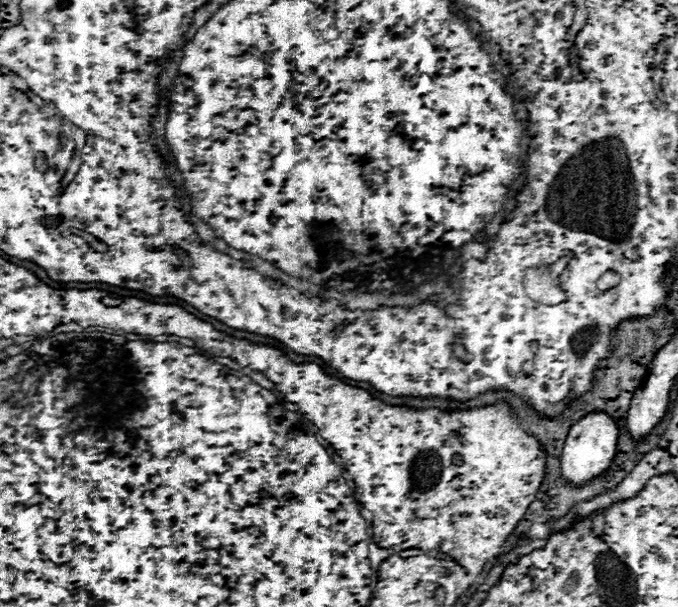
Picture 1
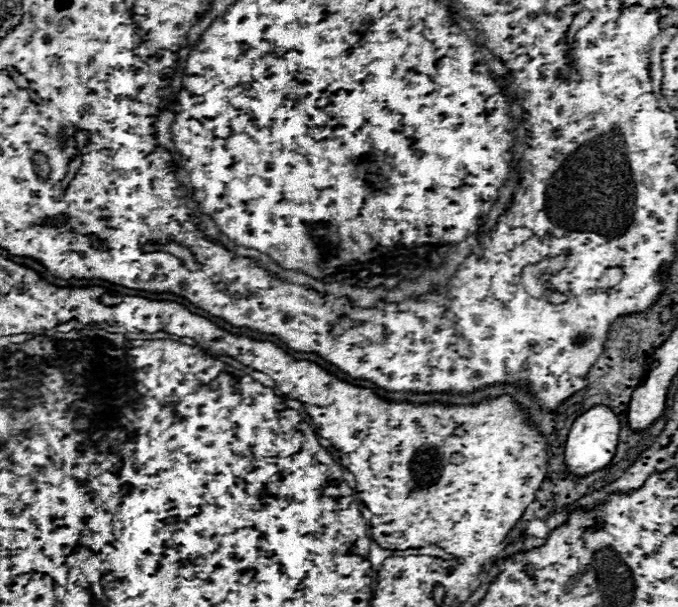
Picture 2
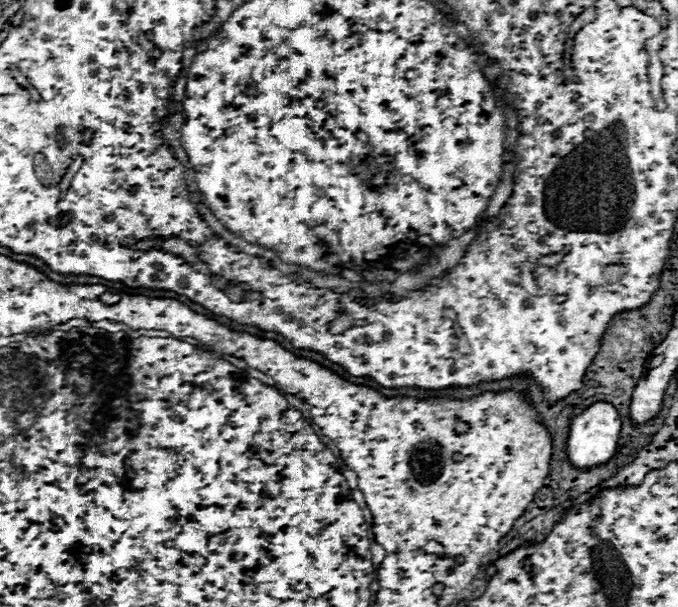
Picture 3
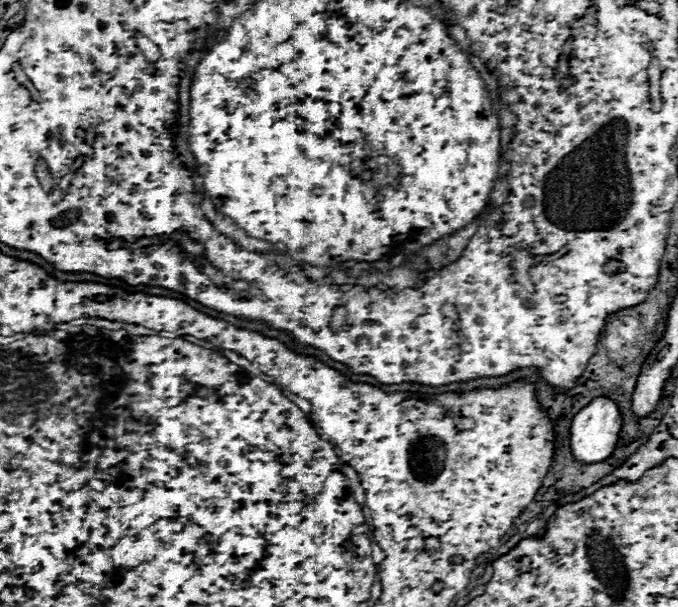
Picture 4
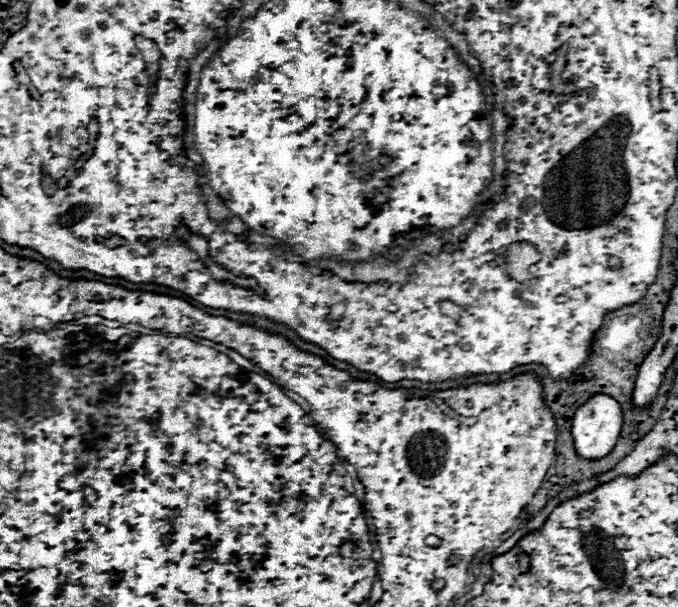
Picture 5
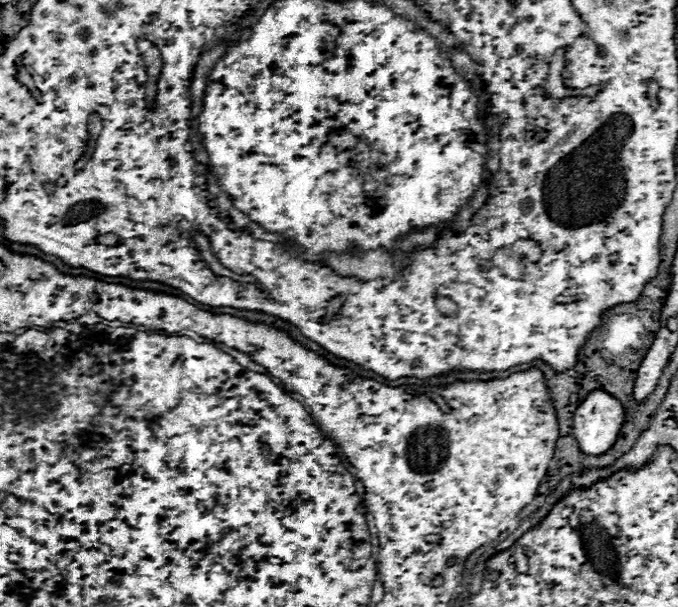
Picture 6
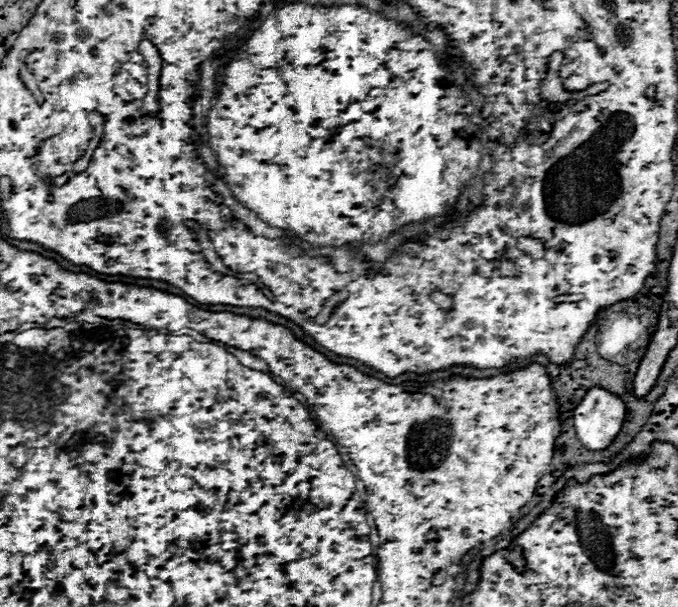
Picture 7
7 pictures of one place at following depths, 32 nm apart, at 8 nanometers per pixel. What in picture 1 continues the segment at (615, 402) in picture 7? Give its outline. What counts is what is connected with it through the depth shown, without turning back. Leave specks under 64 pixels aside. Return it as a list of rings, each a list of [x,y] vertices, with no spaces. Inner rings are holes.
[[[596,412],[584,416],[570,428],[570,434],[564,442],[564,450],[560,456],[560,478],[568,482],[572,488],[586,486],[592,478],[600,476],[610,468],[612,458],[616,454],[616,442],[618,442],[618,426],[608,414]]]

